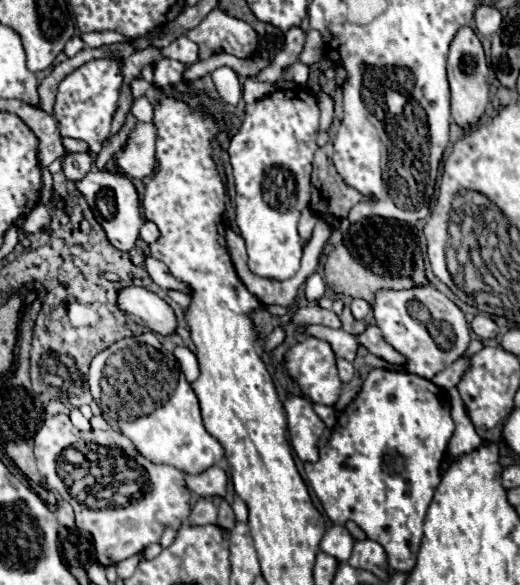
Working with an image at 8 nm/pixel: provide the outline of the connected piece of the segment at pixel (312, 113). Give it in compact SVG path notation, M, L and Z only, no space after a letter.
M274 90L270 96L254 104L246 104L244 118L240 130L230 138L228 156L232 164L232 176L236 184L236 226L240 236L246 242L248 250L248 268L262 278L286 280L300 268L302 258L302 242L298 236L298 218L310 200L310 174L312 174L312 158L318 148L318 120L320 110L316 98L304 90Z

